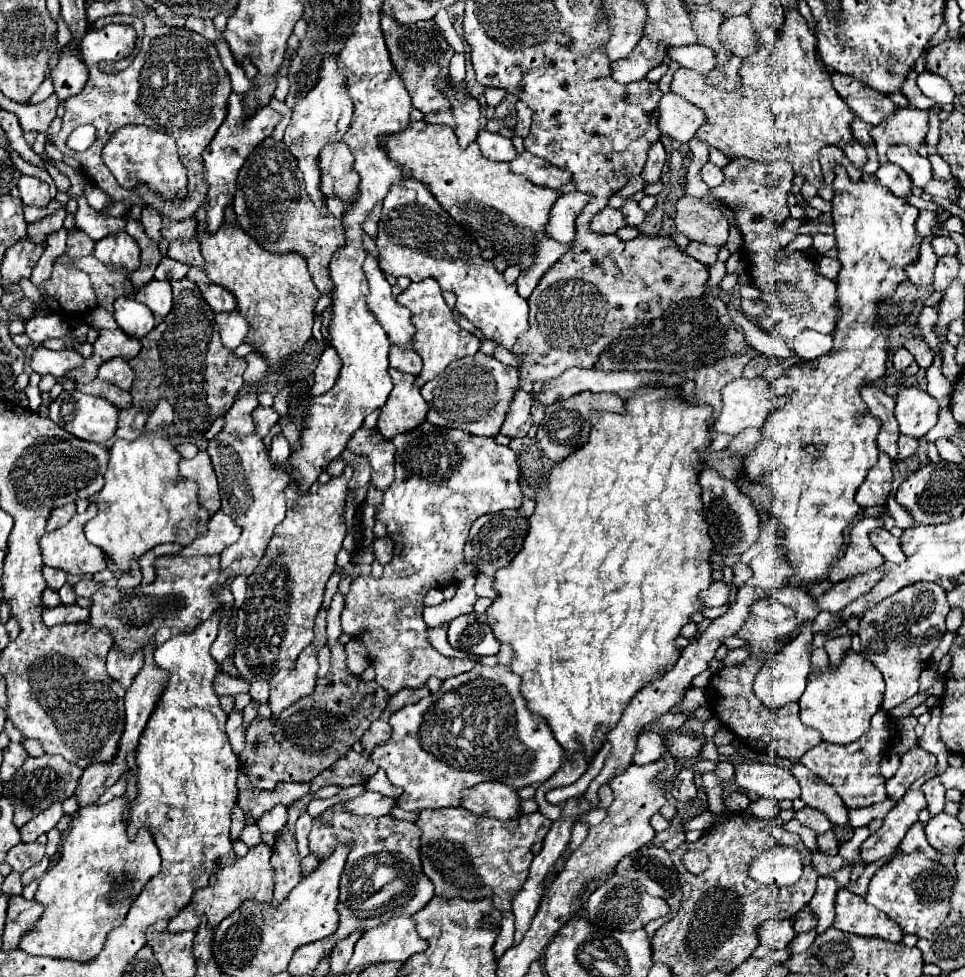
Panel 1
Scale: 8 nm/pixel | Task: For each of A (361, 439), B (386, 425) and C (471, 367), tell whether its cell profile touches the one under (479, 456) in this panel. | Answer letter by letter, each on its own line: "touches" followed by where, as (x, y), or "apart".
A: touches (394, 464)
B: touches (410, 430)
C: touches (459, 429)

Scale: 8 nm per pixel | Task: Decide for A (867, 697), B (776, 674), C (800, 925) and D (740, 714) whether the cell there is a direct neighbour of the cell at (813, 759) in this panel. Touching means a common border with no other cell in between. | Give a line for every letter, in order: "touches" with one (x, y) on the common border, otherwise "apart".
A: touches (854, 740)
B: apart
C: apart
D: touches (811, 748)

